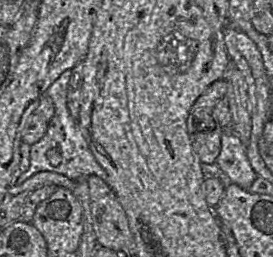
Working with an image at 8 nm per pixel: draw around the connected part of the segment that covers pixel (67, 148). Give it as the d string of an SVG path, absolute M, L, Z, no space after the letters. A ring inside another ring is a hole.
M71 70L64 71L46 91L46 96L54 103L55 112L45 135L38 142L30 145L30 166L18 178L16 185L22 184L32 175L42 171L59 173L73 181L87 180L91 175L96 175L105 181L107 180L107 173L97 162L80 129L78 121L71 116L67 107L67 91L70 76ZM49 149L56 149L60 153L61 162L58 165L52 165L49 162L46 156Z

